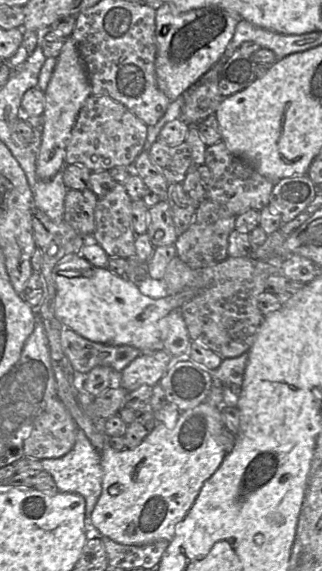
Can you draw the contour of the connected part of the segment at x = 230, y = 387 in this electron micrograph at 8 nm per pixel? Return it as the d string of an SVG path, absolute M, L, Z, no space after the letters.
M248 352L234 358L224 358L220 366L212 373L223 391L223 408L236 407L239 401L244 372L248 361Z

